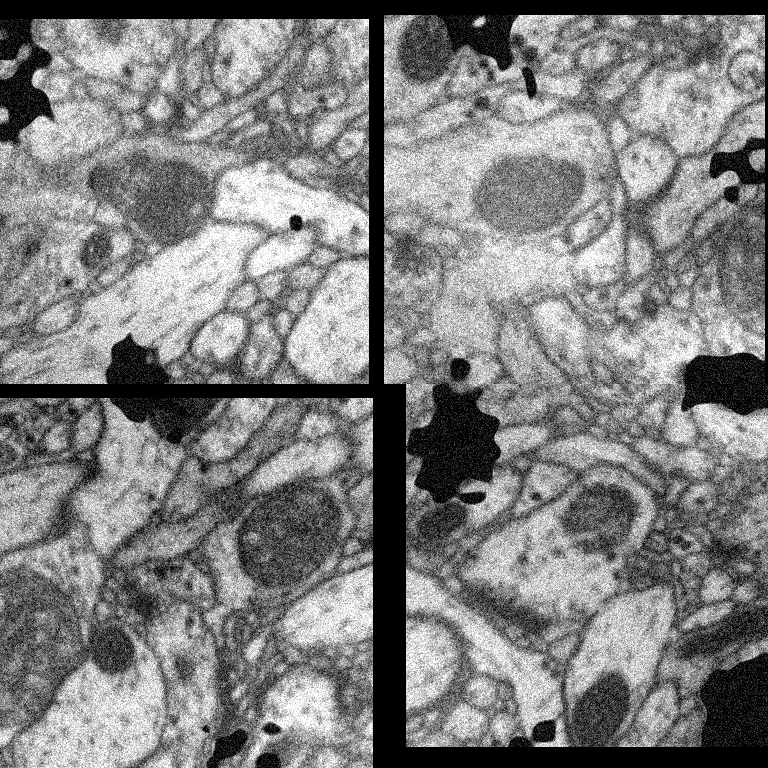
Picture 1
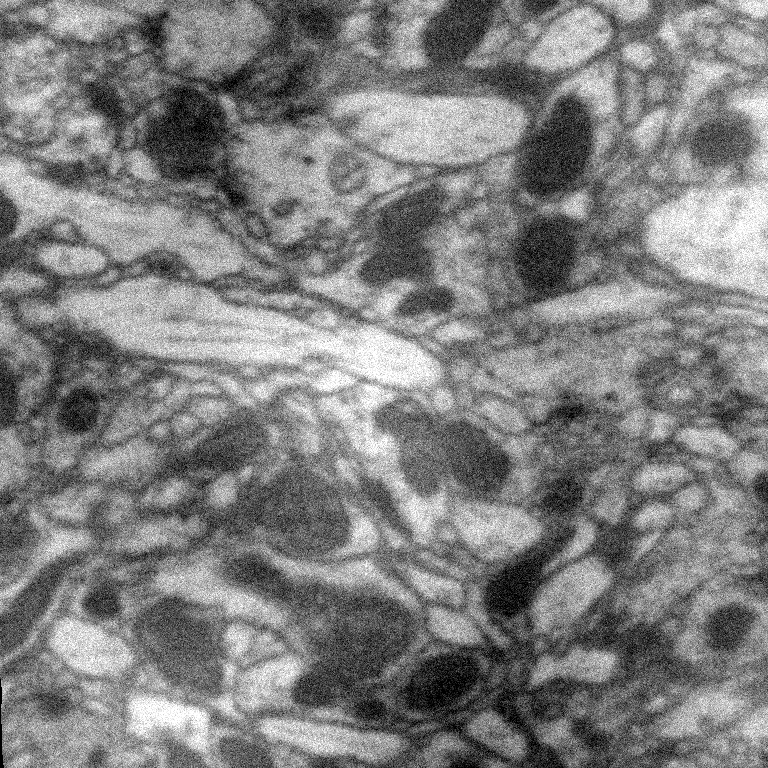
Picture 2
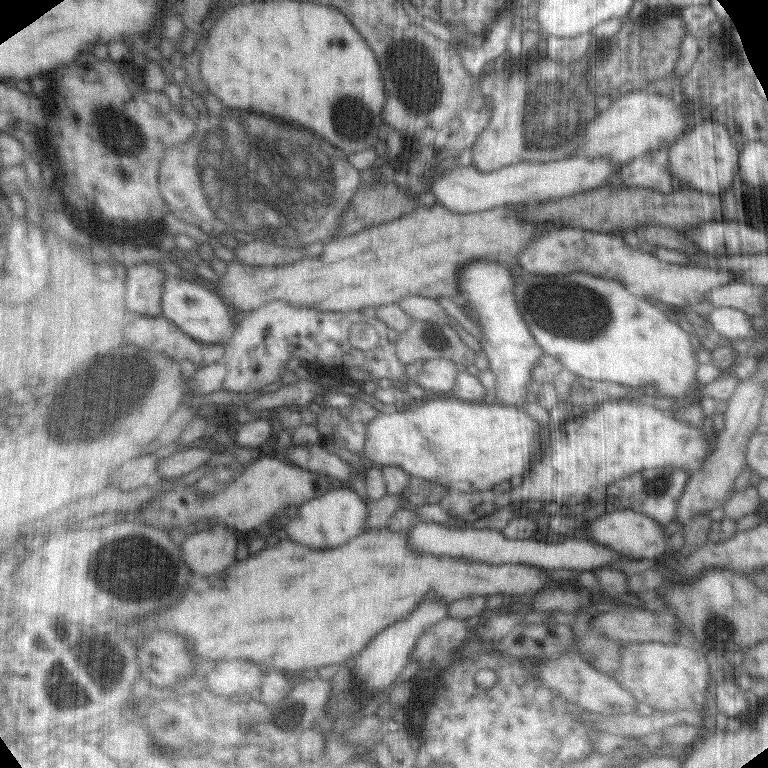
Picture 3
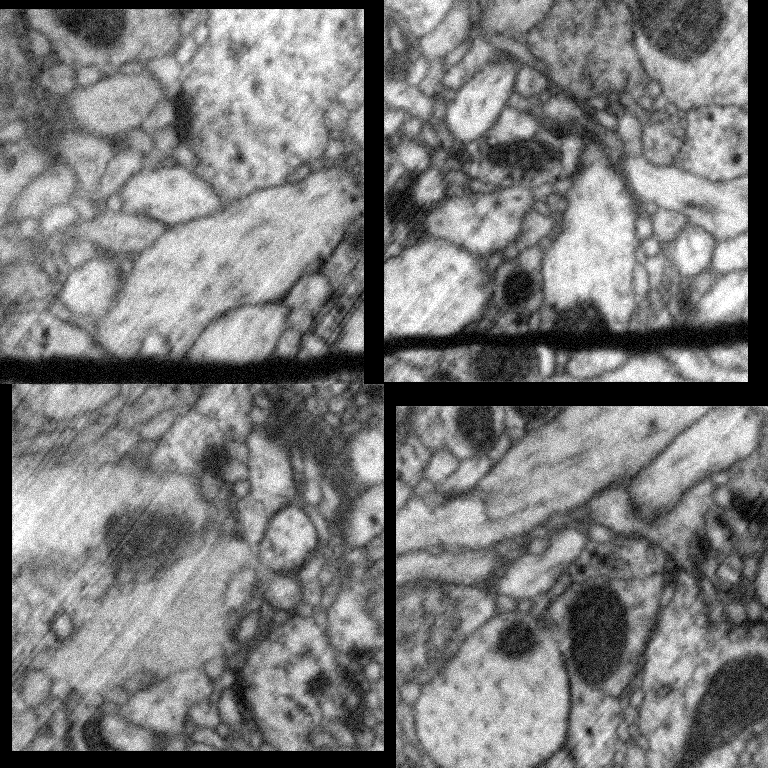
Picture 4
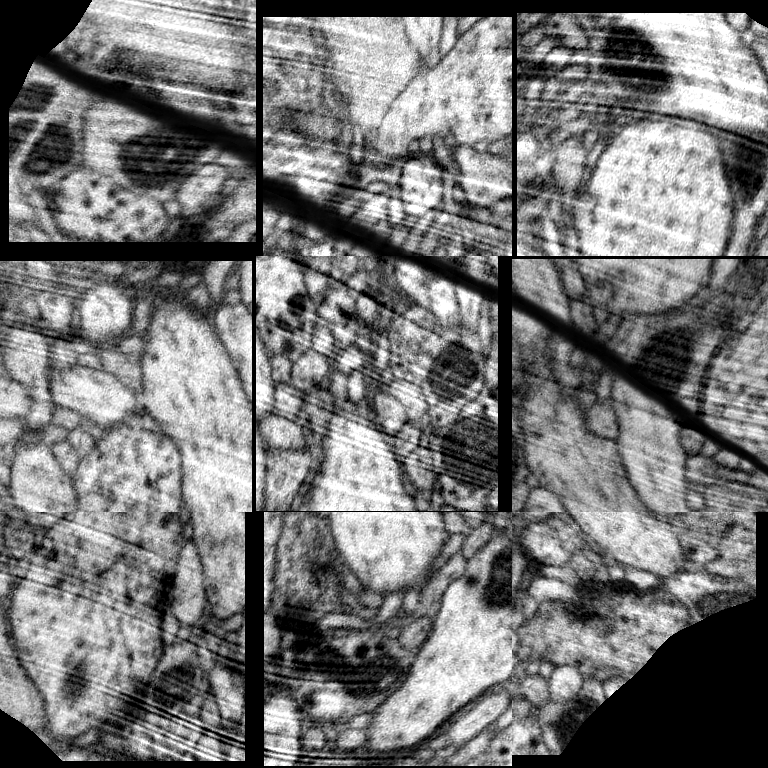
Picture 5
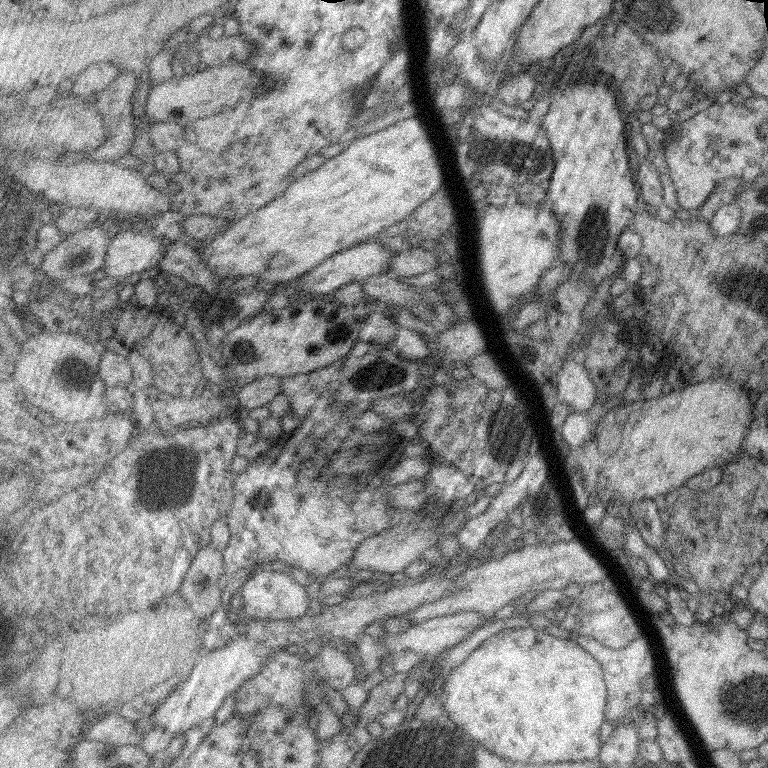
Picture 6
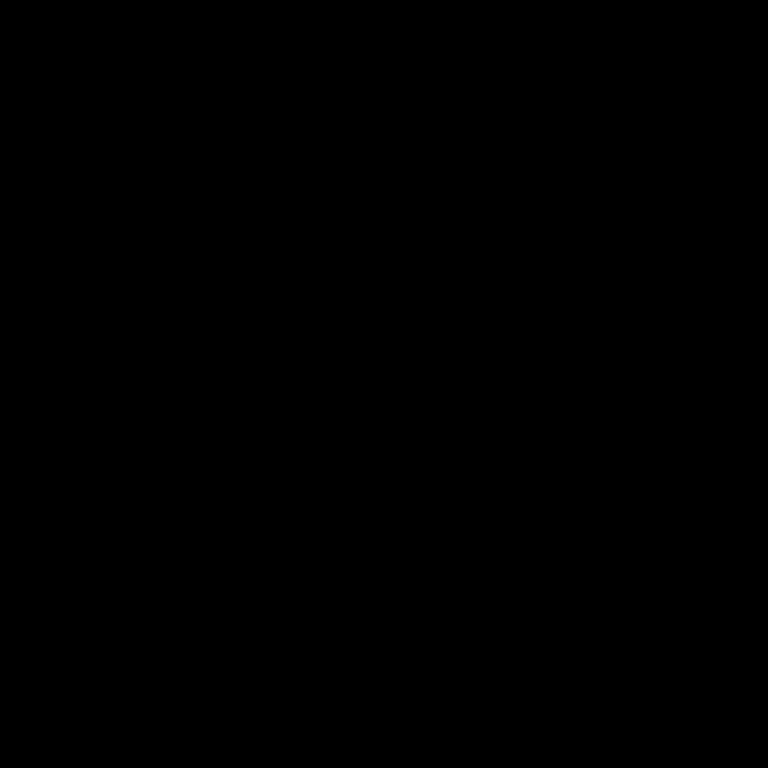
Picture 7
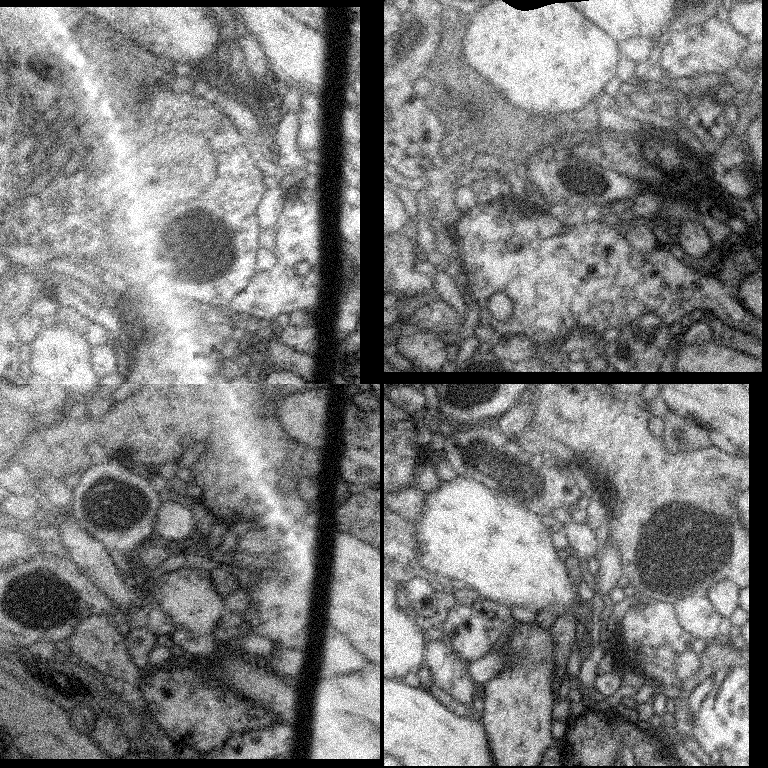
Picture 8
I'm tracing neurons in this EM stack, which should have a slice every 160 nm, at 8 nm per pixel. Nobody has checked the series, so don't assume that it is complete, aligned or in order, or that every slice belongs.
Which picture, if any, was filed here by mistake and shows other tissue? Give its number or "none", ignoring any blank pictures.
2

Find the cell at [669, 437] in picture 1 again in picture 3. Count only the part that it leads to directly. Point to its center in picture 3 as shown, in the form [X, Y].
[767, 456]

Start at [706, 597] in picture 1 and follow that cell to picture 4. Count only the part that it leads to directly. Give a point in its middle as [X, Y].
[692, 252]

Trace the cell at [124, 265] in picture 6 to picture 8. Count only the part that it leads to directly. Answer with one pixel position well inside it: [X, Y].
[175, 523]

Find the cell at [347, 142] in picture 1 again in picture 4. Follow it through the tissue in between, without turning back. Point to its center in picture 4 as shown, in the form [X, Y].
[256, 250]

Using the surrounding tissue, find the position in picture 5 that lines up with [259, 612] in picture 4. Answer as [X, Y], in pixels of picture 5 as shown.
[431, 119]

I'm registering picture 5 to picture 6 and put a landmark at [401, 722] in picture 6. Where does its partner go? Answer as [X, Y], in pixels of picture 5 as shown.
[600, 99]

